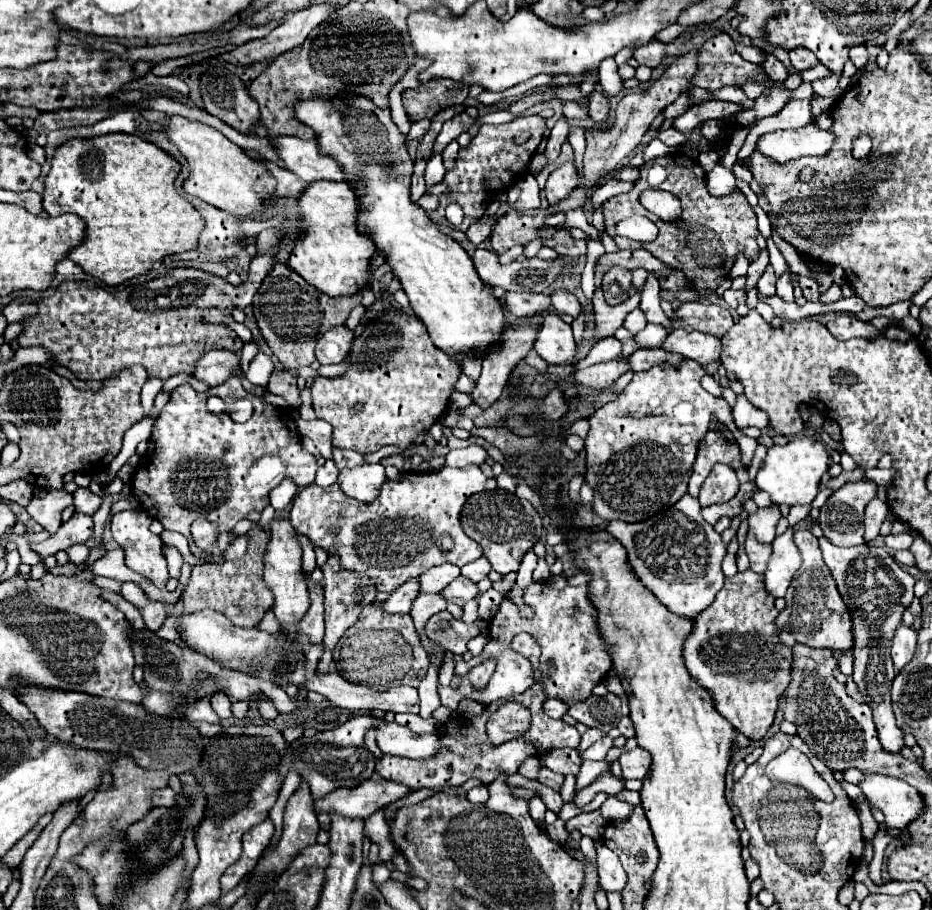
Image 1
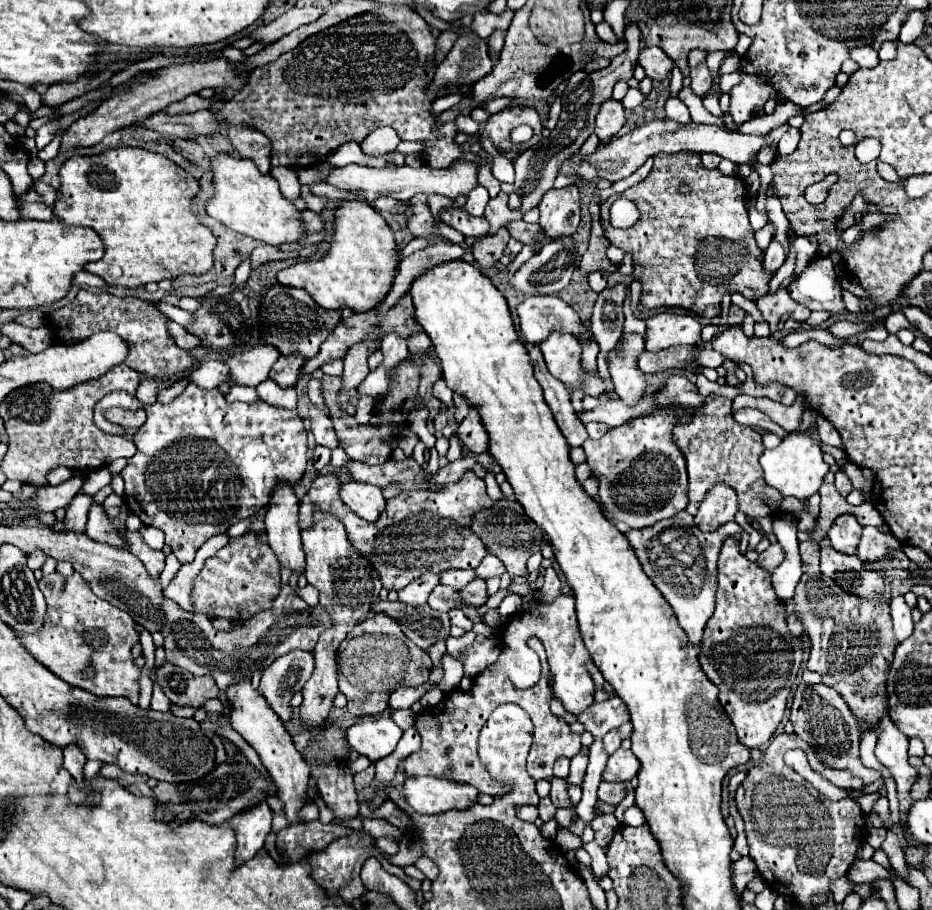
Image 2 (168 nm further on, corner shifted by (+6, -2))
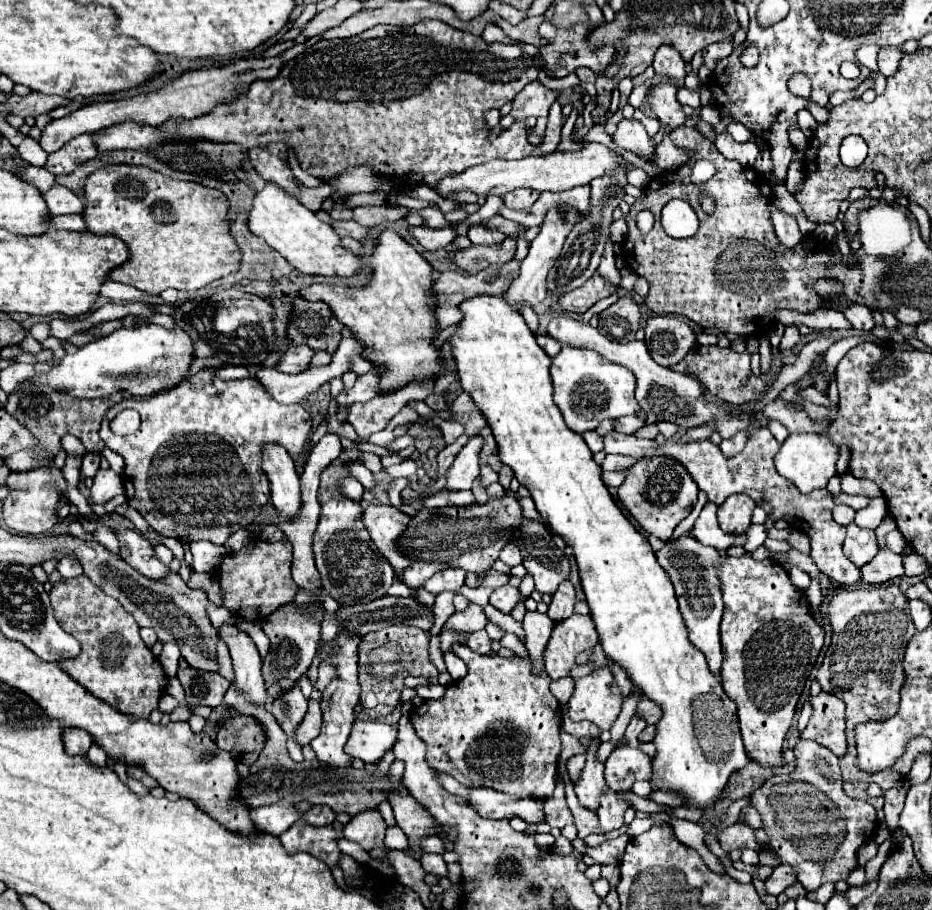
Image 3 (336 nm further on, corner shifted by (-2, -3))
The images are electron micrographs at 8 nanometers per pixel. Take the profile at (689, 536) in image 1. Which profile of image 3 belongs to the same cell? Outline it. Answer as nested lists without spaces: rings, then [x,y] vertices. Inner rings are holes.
[[[685,532],[683,536],[679,536],[675,540],[667,540],[665,546],[659,552],[655,552],[655,556],[675,586],[679,610],[681,610],[685,626],[689,630],[691,644],[705,654],[709,670],[713,674],[719,674],[721,660],[723,660],[721,644],[719,644],[719,622],[721,622],[721,614],[723,614],[721,582],[719,582],[721,554],[715,548],[701,544],[691,532]]]

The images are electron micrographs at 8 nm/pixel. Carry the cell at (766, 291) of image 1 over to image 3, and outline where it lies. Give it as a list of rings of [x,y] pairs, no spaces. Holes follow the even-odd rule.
[[[773,208],[773,226],[775,226],[775,234],[779,238],[779,242],[787,248],[795,248],[797,242],[801,240],[801,232],[797,226],[797,220],[789,214],[779,212],[777,208]]]

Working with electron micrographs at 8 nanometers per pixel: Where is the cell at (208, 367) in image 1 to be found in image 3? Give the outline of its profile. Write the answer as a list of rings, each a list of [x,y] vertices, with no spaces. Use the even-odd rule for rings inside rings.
[[[289,346],[289,348],[281,354],[279,362],[275,364],[275,370],[287,372],[287,374],[303,372],[303,370],[307,370],[311,356],[313,356],[313,350],[307,348],[307,346]]]

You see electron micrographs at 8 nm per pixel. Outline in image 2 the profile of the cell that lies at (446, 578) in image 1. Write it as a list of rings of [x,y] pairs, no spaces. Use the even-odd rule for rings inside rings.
[[[465,569],[465,571],[443,571],[439,573],[441,575],[441,583],[443,585],[449,585],[453,589],[463,589],[467,583],[471,583],[475,579],[475,571],[473,569]]]

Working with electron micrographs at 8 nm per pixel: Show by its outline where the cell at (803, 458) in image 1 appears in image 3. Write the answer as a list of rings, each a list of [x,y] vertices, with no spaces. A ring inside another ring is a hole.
[[[789,434],[787,440],[783,442],[781,450],[777,452],[775,456],[775,468],[777,472],[791,480],[799,492],[807,494],[811,490],[817,490],[817,488],[825,488],[827,482],[837,474],[837,468],[835,468],[835,462],[837,462],[837,446],[831,444],[831,440],[827,440],[825,436],[819,436],[819,434]]]

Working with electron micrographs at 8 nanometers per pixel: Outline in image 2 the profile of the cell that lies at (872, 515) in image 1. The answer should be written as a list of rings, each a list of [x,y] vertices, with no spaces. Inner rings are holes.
[[[865,527],[857,557],[865,565],[873,565],[873,563],[881,563],[889,559],[891,549],[901,549],[901,543],[897,539],[887,539],[887,535],[881,533],[877,527]]]

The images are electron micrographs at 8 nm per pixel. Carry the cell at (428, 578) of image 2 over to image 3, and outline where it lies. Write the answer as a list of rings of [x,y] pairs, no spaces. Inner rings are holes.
[[[443,570],[443,572],[437,572],[433,578],[429,578],[423,588],[431,594],[439,594],[439,592],[445,592],[445,590],[451,590],[451,592],[457,592],[461,586],[465,584],[465,572],[463,570]]]

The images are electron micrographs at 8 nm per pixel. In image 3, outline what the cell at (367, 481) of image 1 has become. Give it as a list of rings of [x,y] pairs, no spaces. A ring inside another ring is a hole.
[[[371,502],[363,508],[363,524],[371,534],[371,540],[379,548],[379,552],[391,562],[395,572],[401,572],[409,566],[407,558],[397,552],[397,538],[409,524],[409,516],[397,510],[391,504]]]

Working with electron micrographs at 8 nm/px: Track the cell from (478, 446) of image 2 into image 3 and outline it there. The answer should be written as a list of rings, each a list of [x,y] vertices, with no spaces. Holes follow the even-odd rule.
[[[473,436],[465,448],[457,454],[453,466],[447,474],[447,490],[469,490],[471,482],[479,476],[479,452],[485,440],[481,436]]]

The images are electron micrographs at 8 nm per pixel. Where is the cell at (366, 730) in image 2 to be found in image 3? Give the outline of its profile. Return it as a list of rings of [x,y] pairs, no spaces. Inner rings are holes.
[[[357,720],[353,724],[351,736],[347,740],[345,752],[351,758],[359,758],[365,764],[379,762],[397,740],[397,728],[387,722],[373,720]]]

